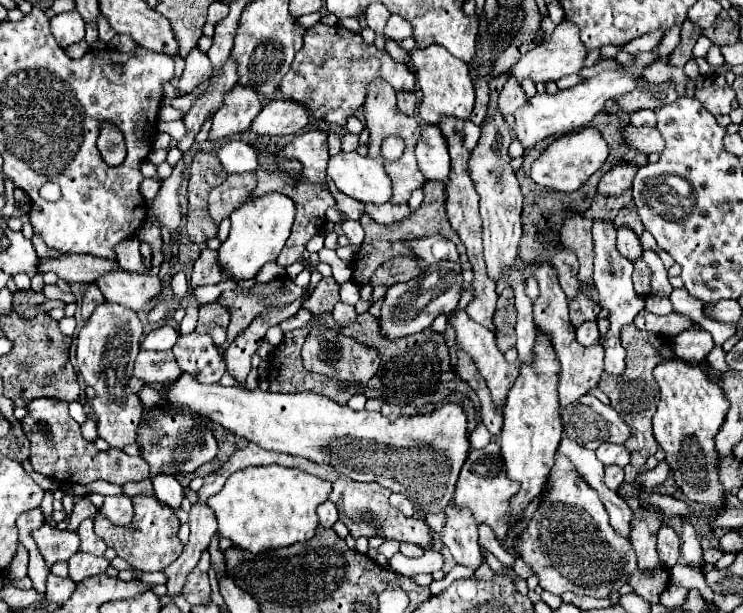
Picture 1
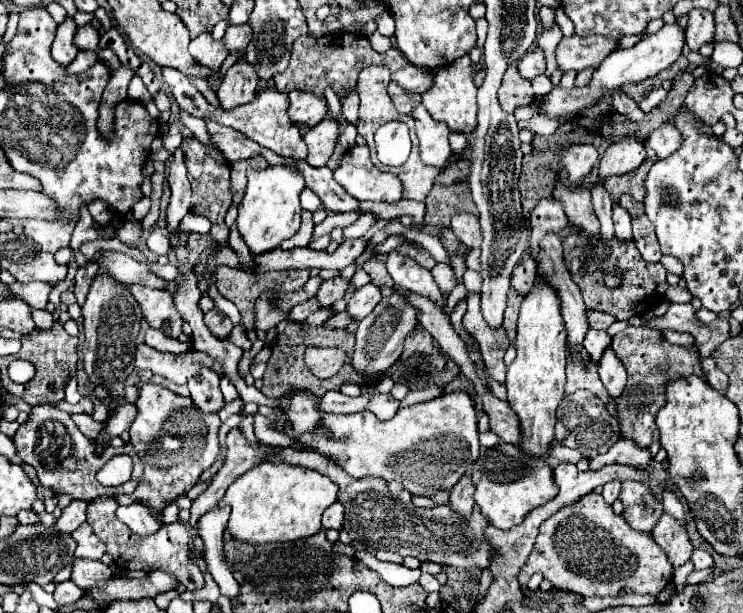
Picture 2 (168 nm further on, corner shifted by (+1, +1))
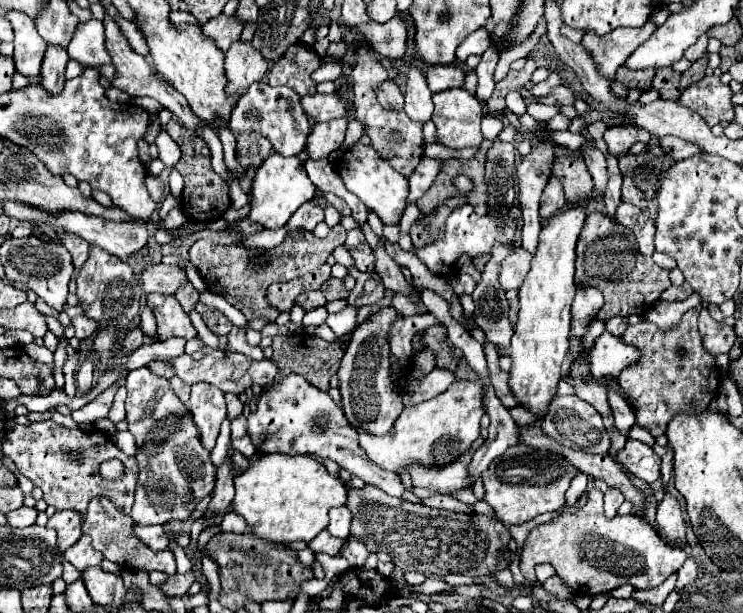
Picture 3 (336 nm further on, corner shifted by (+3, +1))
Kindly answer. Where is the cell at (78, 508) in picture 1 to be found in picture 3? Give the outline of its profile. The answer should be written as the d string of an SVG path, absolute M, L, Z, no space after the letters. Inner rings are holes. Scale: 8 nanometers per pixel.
M55 512L49 522L47 528L57 530L57 550L65 552L69 546L73 546L79 538L81 538L81 520L77 516L77 512Z

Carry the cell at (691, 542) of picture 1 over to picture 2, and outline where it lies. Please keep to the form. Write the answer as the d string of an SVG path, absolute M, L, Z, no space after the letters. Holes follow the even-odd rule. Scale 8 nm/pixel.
M669 490L663 492L663 508L665 514L671 514L673 518L677 518L681 524L685 524L685 514L683 514L683 504L677 500L677 496Z

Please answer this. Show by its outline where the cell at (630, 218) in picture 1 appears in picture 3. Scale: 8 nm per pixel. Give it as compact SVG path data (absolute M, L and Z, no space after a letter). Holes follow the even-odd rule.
M623 178L623 202L629 202L629 204L635 204L639 208L645 208L645 196L643 192L633 184L631 178Z

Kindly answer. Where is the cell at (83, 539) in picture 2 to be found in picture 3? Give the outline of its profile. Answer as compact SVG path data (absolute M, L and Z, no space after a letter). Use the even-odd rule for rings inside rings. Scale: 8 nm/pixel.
M83 536L77 544L73 544L65 554L65 560L71 562L79 572L83 572L85 568L91 568L91 566L99 566L103 562L103 556L93 550L91 546L91 538L89 536Z

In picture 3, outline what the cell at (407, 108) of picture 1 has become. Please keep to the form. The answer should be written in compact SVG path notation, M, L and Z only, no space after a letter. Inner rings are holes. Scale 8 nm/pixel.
M387 80L387 82L379 84L375 88L375 94L377 94L377 100L383 108L389 108L389 110L401 110L403 108L403 94L395 82Z

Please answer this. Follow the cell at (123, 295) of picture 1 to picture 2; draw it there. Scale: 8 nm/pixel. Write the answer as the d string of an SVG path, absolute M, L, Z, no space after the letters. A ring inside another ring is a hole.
M129 284L127 288L133 294L133 298L139 302L143 310L143 318L151 324L151 328L161 328L161 324L169 320L171 328L167 328L165 334L171 338L179 338L179 334L183 332L181 330L183 318L177 314L173 306L173 296L167 290L155 290L141 284Z

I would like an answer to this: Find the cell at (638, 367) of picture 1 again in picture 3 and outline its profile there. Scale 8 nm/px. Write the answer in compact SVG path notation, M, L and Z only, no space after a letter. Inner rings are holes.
M701 306L685 312L675 328L659 328L649 320L641 320L625 332L623 340L641 352L641 360L627 368L617 382L635 406L637 424L647 428L653 436L663 434L673 416L679 412L691 414L707 410L711 400L719 394L721 374L715 368L713 354L703 348L701 334L697 330L699 312Z

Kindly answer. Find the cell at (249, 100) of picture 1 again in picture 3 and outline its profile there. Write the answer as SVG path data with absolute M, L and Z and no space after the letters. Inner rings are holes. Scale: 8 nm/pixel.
M235 42L225 52L225 72L227 72L227 92L245 94L249 84L259 82L267 74L267 62L251 42Z

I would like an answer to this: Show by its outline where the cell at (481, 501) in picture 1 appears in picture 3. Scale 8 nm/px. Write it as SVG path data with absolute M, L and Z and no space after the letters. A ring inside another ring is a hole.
M517 444L509 448L501 458L493 460L493 464L483 472L483 484L487 490L485 500L493 506L497 518L503 524L523 524L539 514L559 510L565 504L565 492L573 476L579 472L579 468L575 468L557 452L547 450L545 454L545 450Z

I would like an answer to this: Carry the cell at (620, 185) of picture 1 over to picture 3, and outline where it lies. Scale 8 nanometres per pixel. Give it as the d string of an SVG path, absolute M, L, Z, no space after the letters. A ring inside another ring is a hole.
M611 126L605 132L605 142L611 156L621 156L629 152L629 146L635 142L647 142L651 138L649 132L645 132L643 128L637 126Z

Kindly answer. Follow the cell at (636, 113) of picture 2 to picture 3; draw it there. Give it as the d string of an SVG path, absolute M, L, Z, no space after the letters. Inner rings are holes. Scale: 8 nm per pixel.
M649 18L641 28L615 28L613 32L599 36L595 32L587 32L583 36L583 46L597 60L597 68L607 80L615 78L615 70L625 64L629 54L635 52L653 32L657 24Z

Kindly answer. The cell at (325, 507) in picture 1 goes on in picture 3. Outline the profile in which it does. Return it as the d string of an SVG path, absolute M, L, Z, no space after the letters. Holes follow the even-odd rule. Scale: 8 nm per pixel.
M339 506L339 508L331 508L329 510L329 526L327 530L337 536L337 538L349 538L349 526L351 526L351 520L353 520L353 514L349 512L347 506Z

